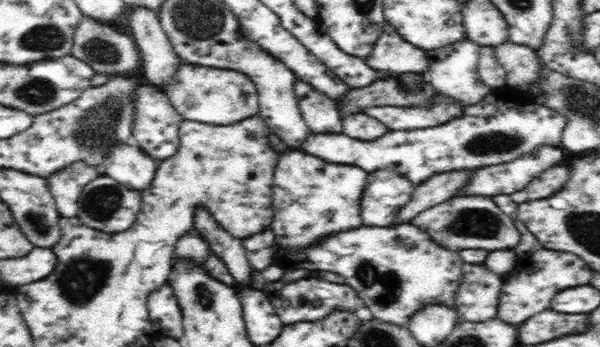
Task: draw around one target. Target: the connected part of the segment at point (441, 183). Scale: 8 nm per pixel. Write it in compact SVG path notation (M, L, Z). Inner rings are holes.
M474 169L438 173L415 186L410 202L398 211L396 223L410 224L422 211L448 201L467 184Z

